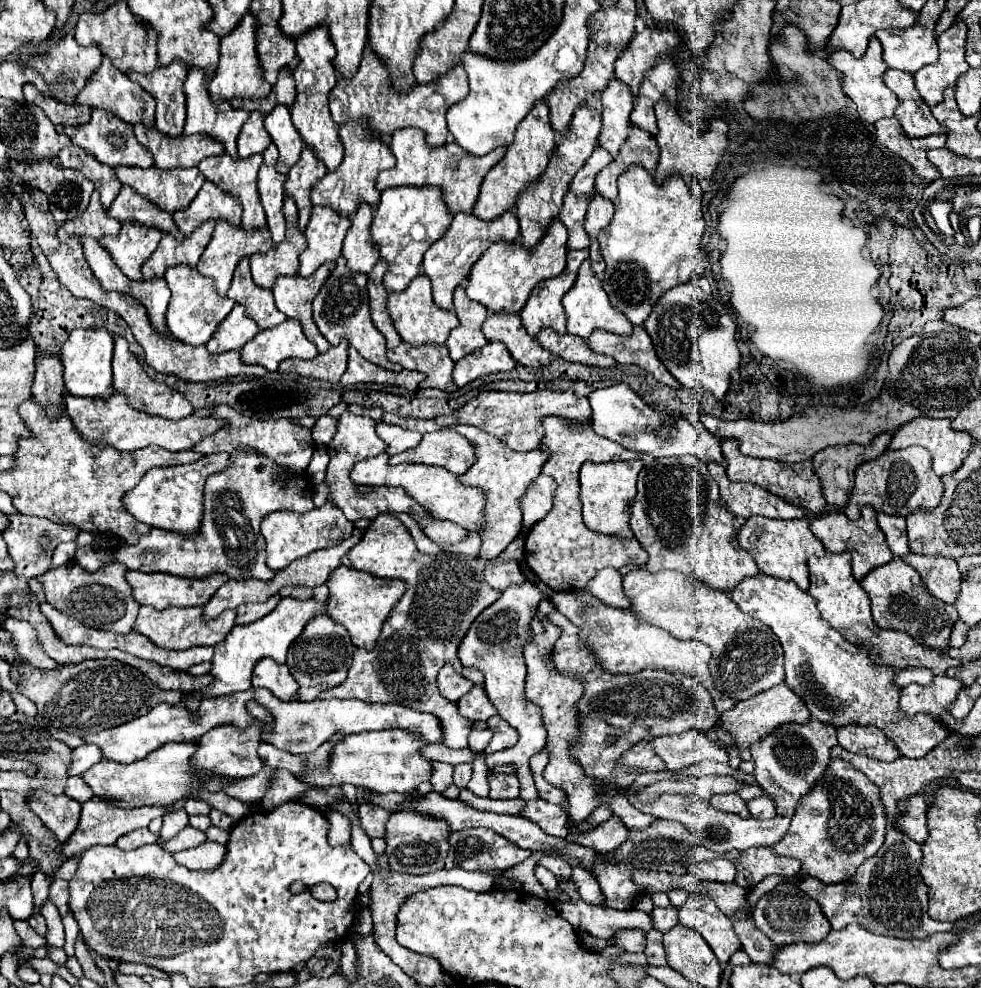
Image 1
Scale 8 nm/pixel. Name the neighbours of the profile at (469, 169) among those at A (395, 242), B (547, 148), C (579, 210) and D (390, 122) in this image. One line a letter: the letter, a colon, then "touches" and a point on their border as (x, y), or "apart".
A: touches (424, 187)
B: touches (484, 178)
C: apart
D: touches (424, 137)

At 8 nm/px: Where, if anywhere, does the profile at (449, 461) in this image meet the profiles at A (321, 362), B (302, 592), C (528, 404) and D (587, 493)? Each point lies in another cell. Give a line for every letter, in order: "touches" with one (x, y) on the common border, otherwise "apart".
A: apart
B: apart
C: touches (435, 430)
D: apart

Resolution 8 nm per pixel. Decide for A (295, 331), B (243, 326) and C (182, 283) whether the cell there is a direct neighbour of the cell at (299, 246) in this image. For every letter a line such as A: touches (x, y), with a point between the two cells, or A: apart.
A: apart
B: apart
C: apart

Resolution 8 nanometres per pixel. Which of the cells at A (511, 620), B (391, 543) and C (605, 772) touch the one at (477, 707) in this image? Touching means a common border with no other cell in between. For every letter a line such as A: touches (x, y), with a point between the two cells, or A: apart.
A: touches (489, 700)
B: touches (461, 714)
C: apart

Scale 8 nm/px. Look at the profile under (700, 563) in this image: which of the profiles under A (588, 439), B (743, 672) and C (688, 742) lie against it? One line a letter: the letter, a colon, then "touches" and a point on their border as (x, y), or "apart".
A: touches (643, 549)
B: touches (687, 576)
C: apart

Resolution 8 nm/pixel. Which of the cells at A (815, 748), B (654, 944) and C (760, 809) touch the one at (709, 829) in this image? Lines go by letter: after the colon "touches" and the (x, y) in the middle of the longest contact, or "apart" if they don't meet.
A: touches (783, 815)
B: apart
C: touches (767, 818)

